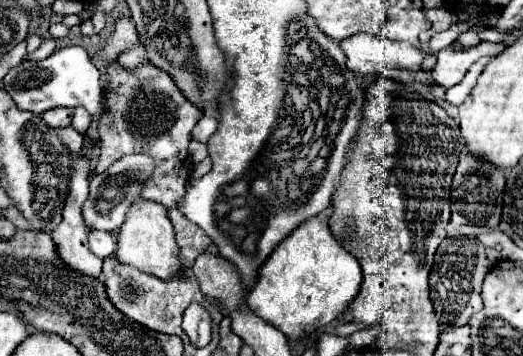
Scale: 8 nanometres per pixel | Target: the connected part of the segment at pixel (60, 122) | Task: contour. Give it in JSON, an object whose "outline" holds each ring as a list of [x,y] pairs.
{"outline":[[[53,108],[53,110],[43,112],[41,118],[43,118],[45,124],[51,126],[51,128],[65,128],[65,126],[71,126],[73,110],[71,110],[71,108]]]}

